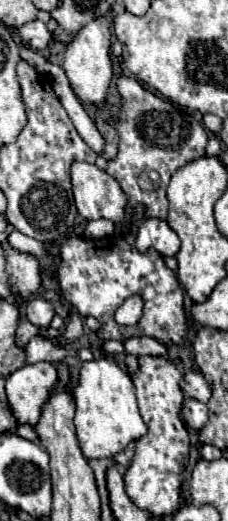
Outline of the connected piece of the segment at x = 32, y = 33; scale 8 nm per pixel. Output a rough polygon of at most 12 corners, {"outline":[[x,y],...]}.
{"outline":[[38,19],[18,29],[22,45],[46,49],[52,33]]}

